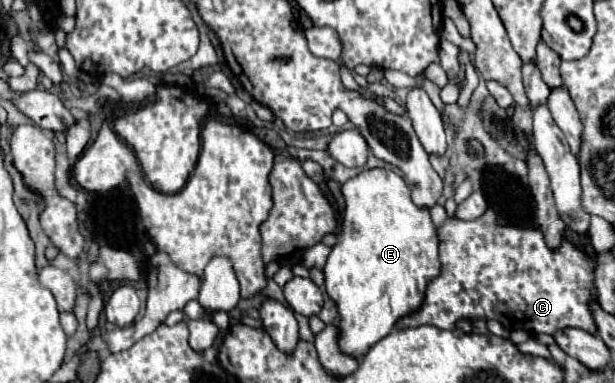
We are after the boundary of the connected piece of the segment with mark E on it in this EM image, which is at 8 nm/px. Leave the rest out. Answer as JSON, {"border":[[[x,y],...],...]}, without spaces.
{"border":[[[386,168],[362,170],[356,178],[340,186],[346,208],[338,240],[332,246],[328,262],[324,266],[324,286],[330,300],[338,310],[338,348],[342,354],[362,358],[378,340],[388,336],[396,322],[404,316],[412,316],[424,302],[426,286],[440,274],[438,260],[438,234],[426,208],[418,208],[402,176]]]}

